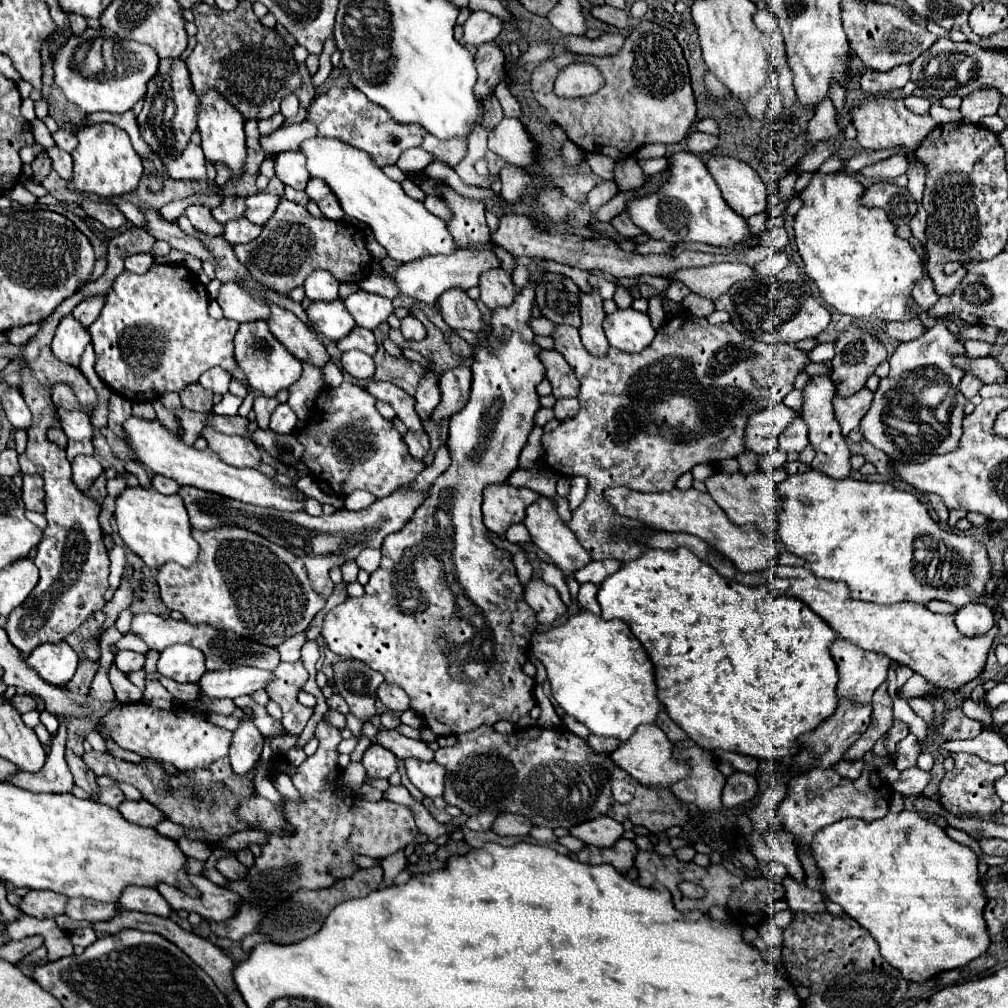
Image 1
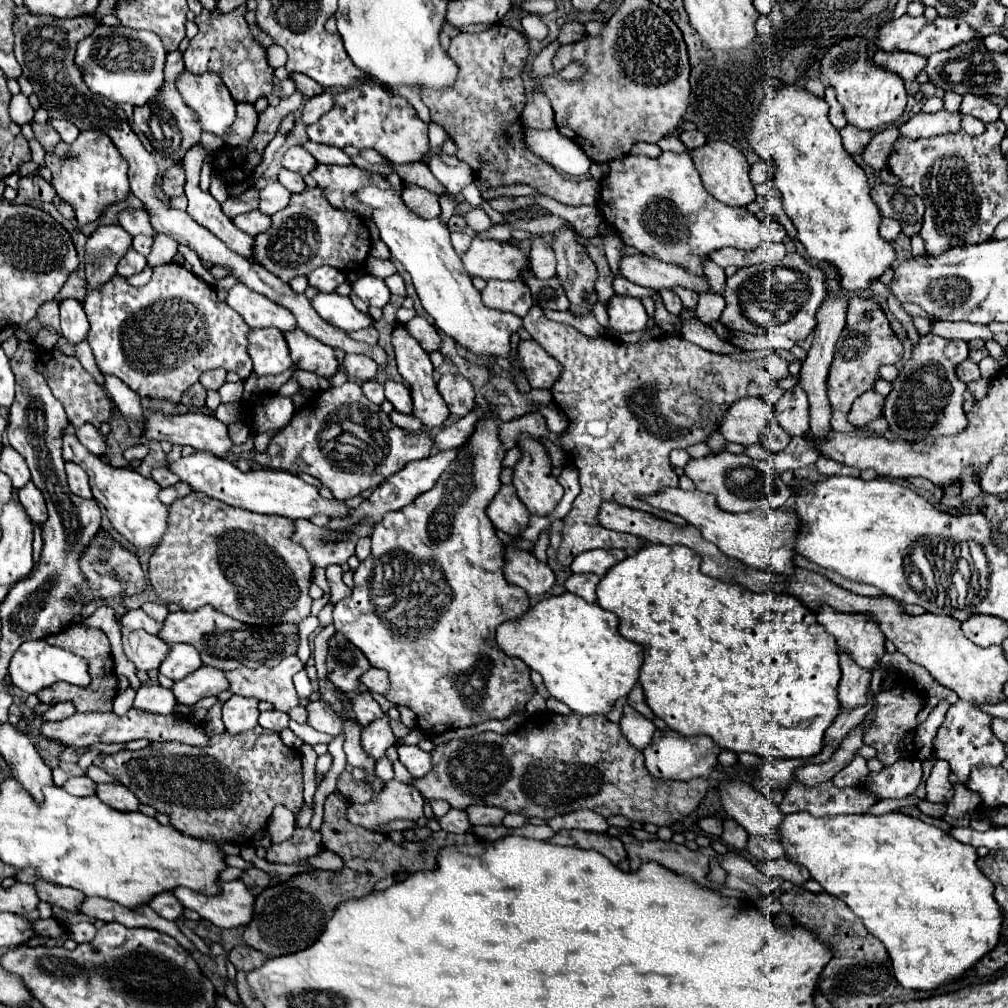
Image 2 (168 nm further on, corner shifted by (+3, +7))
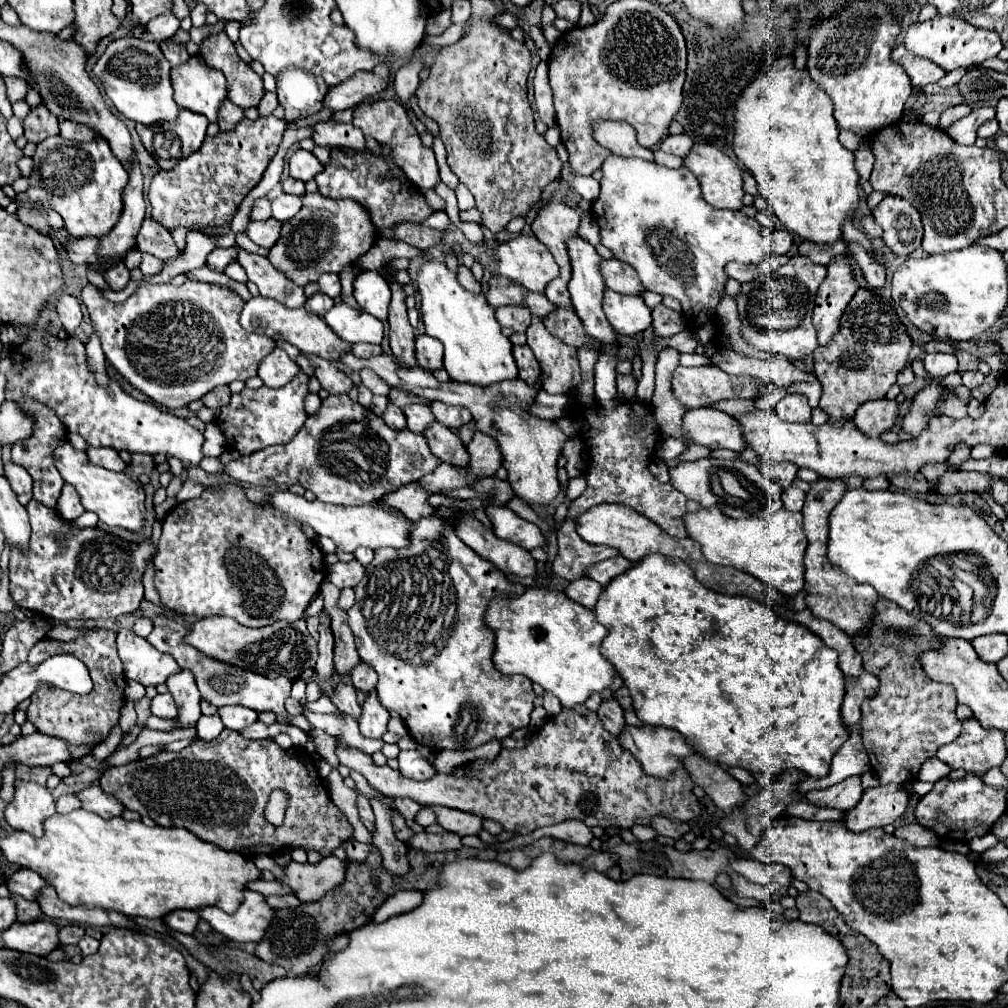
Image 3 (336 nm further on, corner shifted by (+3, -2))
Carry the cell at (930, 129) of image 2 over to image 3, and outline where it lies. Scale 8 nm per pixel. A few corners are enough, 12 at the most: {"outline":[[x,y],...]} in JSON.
{"outline":[[990,107],[970,115],[944,129],[960,145],[974,145],[978,127],[992,119]]}

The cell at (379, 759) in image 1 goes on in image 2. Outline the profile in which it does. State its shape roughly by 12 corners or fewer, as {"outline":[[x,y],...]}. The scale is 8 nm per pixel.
{"outline":[[384,714],[362,728],[362,748],[382,758],[396,744]]}

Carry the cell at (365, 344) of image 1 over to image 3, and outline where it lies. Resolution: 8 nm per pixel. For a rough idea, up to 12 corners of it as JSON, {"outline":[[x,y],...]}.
{"outline":[[354,343],[352,353],[358,357],[380,355],[380,345]]}

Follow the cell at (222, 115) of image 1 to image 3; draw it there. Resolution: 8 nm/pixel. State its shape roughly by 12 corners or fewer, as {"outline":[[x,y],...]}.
{"outline":[[200,57],[172,69],[178,107],[218,121],[228,97]]}

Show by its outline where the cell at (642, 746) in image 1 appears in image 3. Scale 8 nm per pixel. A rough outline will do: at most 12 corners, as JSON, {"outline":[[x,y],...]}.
{"outline":[[616,699],[602,701],[598,717],[606,731],[620,735],[624,709]]}

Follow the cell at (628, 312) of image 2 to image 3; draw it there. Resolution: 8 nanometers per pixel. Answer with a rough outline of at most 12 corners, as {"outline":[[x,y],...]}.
{"outline":[[606,289],[604,313],[620,335],[640,335],[652,311],[638,295]]}

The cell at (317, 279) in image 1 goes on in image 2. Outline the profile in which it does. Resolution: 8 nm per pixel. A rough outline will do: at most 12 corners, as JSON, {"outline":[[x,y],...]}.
{"outline":[[316,268],[308,282],[320,292],[334,292],[346,274],[330,268]]}

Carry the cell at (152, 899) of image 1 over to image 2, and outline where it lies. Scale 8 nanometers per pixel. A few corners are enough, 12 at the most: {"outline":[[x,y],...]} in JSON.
{"outline":[[172,892],[154,896],[150,908],[166,920],[184,914],[182,902]]}

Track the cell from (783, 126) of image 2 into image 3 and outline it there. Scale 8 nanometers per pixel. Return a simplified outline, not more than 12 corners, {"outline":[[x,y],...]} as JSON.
{"outline":[[782,57],[734,153],[782,225],[842,239],[860,205],[832,101]]}

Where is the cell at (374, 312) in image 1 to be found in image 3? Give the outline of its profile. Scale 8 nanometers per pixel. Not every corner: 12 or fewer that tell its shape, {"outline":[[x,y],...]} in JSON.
{"outline":[[362,271],[354,297],[376,319],[388,317],[390,285],[382,273]]}

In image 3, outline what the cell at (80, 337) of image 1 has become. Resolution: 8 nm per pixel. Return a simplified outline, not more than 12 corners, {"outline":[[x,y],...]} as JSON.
{"outline":[[72,295],[58,299],[58,315],[68,337],[82,321],[80,303]]}

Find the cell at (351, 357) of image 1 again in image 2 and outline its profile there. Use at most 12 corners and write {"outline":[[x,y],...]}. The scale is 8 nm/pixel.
{"outline":[[346,354],[344,368],[352,378],[370,380],[378,364],[362,354]]}

